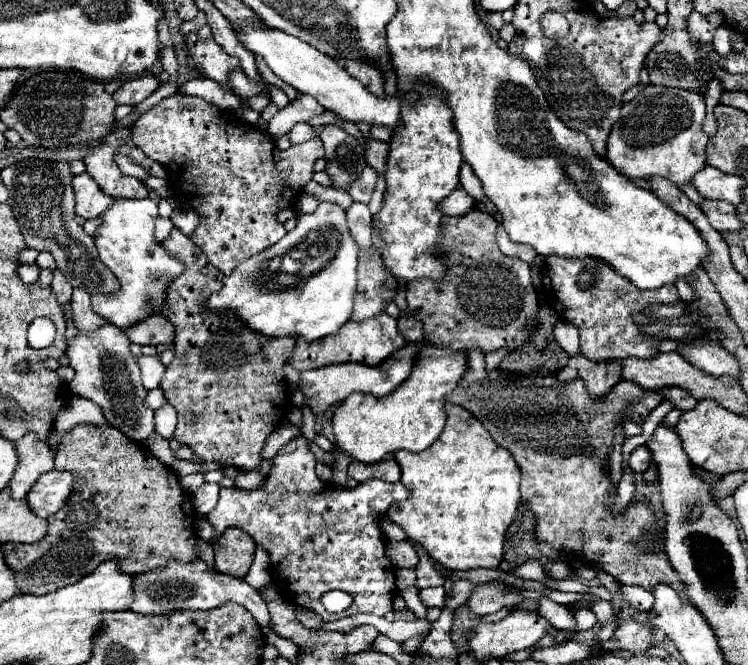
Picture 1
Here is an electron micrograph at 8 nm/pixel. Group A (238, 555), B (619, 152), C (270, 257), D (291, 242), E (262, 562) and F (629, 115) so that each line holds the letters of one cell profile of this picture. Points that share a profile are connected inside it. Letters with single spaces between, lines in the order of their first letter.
A
B F
C D
E

